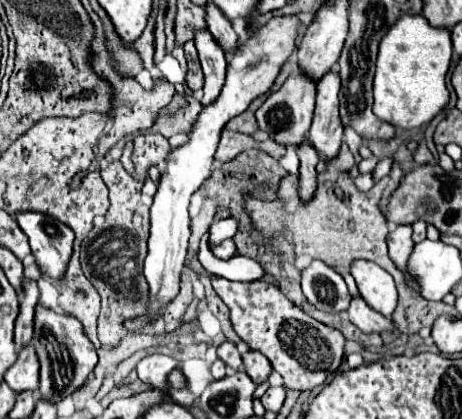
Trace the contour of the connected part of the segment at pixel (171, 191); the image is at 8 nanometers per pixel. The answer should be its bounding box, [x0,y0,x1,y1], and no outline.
[145,16,301,310]

